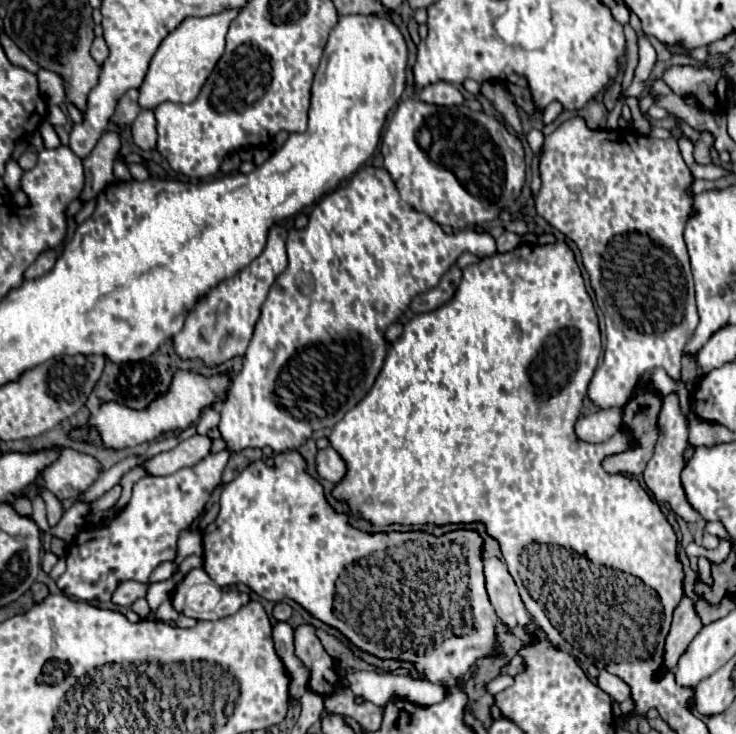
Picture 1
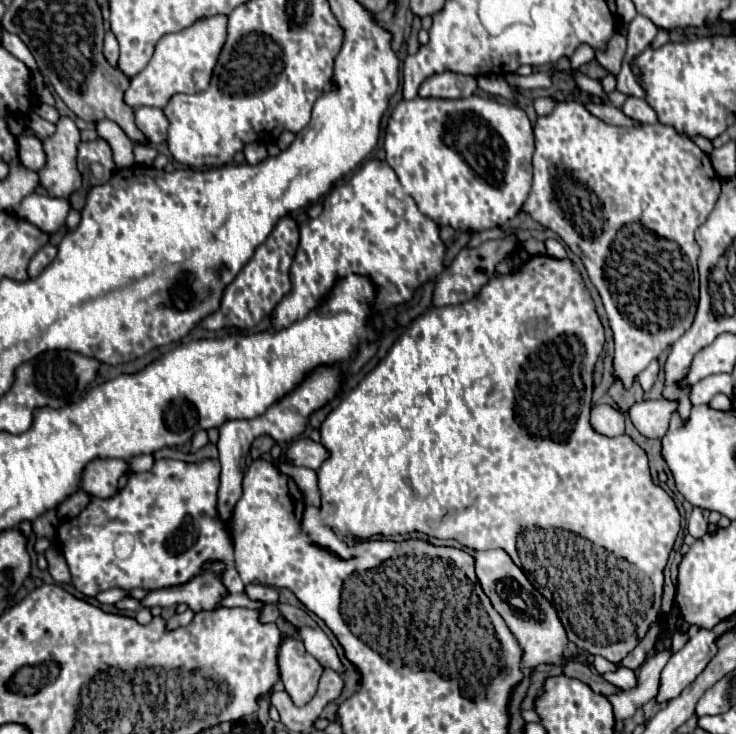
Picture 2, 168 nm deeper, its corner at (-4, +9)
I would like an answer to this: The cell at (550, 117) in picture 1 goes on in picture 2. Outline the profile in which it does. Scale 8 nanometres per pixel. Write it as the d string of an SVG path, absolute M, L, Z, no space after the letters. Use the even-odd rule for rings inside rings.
M580 45L572 55L572 69L578 69L584 63L590 63L594 59L594 49L590 45Z

